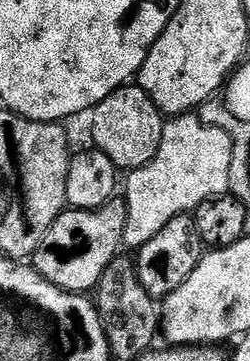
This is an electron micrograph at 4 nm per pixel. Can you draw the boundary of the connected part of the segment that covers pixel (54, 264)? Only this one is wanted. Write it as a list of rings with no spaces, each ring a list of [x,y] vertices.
[[[123,200],[109,201],[99,209],[67,208],[54,222],[32,254],[32,267],[48,283],[69,293],[89,294],[97,289],[104,271],[123,248],[122,231],[126,226]]]

